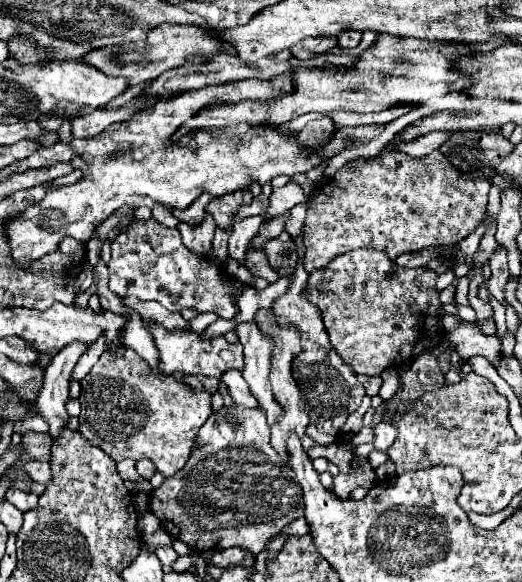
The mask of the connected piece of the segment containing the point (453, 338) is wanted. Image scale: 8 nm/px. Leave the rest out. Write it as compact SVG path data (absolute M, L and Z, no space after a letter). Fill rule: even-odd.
M471 323L459 325L451 333L447 333L445 339L461 359L469 359L471 355L483 355L493 365L501 361L501 351L499 351L501 341L495 335L483 335Z

